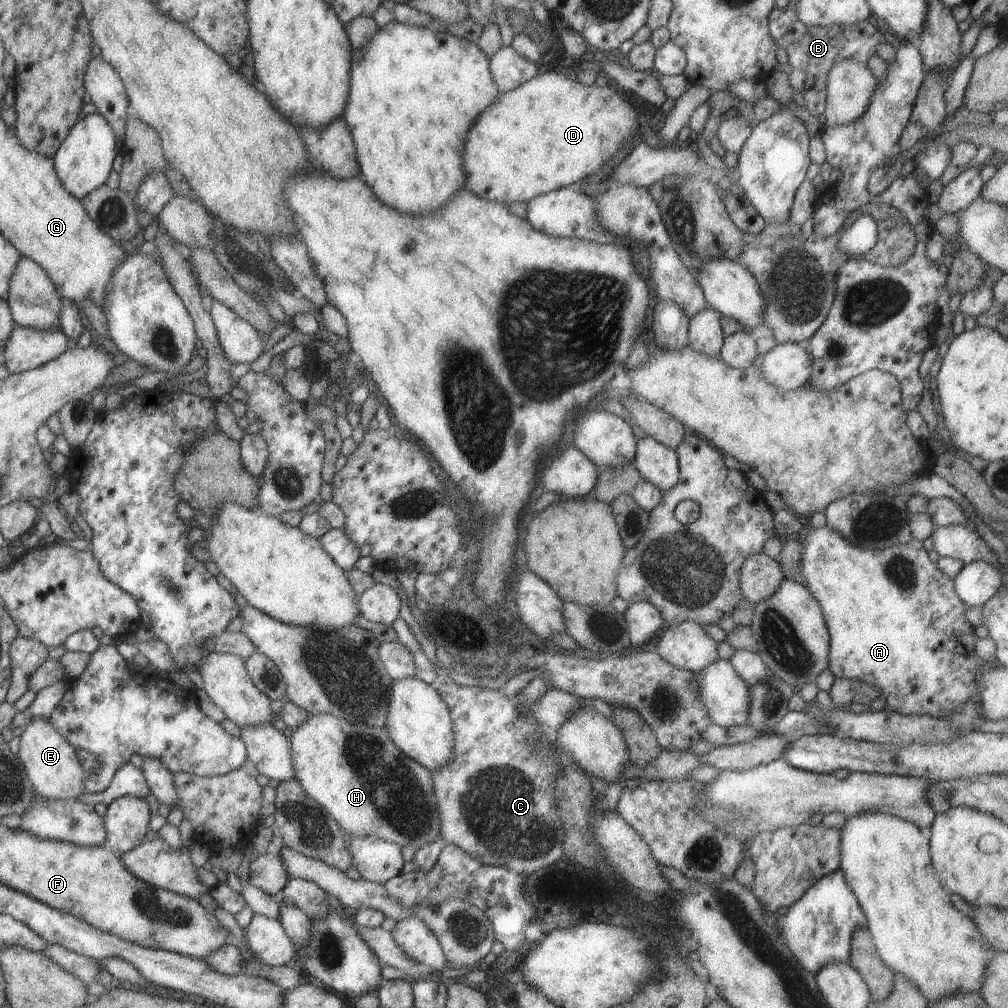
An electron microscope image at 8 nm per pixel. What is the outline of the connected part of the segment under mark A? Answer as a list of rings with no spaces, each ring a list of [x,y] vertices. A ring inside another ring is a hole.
[[[826,524],[821,528],[812,528],[807,533],[805,544],[802,545],[801,570],[804,578],[804,585],[811,591],[821,612],[829,633],[828,666],[834,678],[851,679],[866,685],[878,688],[884,698],[897,698],[899,709],[897,712],[902,715],[929,715],[933,718],[944,718],[951,715],[958,707],[965,703],[977,703],[980,700],[979,691],[975,678],[982,667],[995,668],[1000,662],[995,658],[992,664],[981,659],[975,654],[973,643],[975,642],[975,630],[965,619],[966,604],[956,595],[954,582],[944,572],[937,568],[937,565],[929,560],[927,552],[923,549],[922,543],[911,539],[907,544],[893,545],[881,550],[865,550],[853,546],[837,532],[832,531]]]

